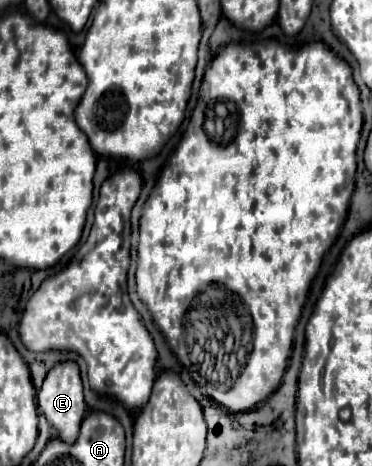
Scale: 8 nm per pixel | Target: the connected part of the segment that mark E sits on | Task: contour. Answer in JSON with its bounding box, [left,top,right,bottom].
[37,362,87,444]

